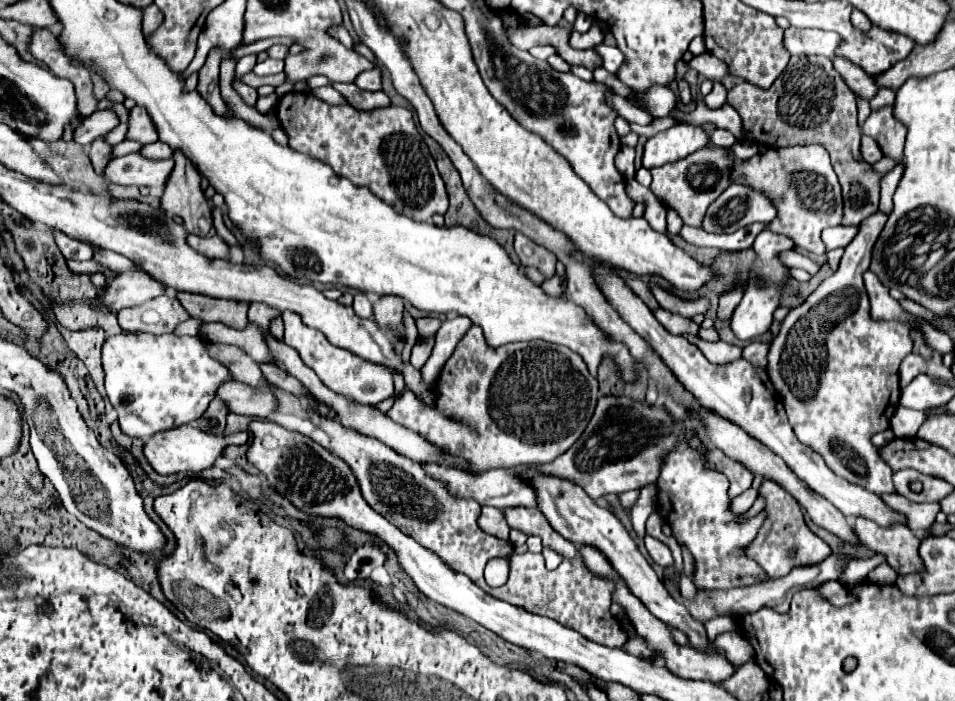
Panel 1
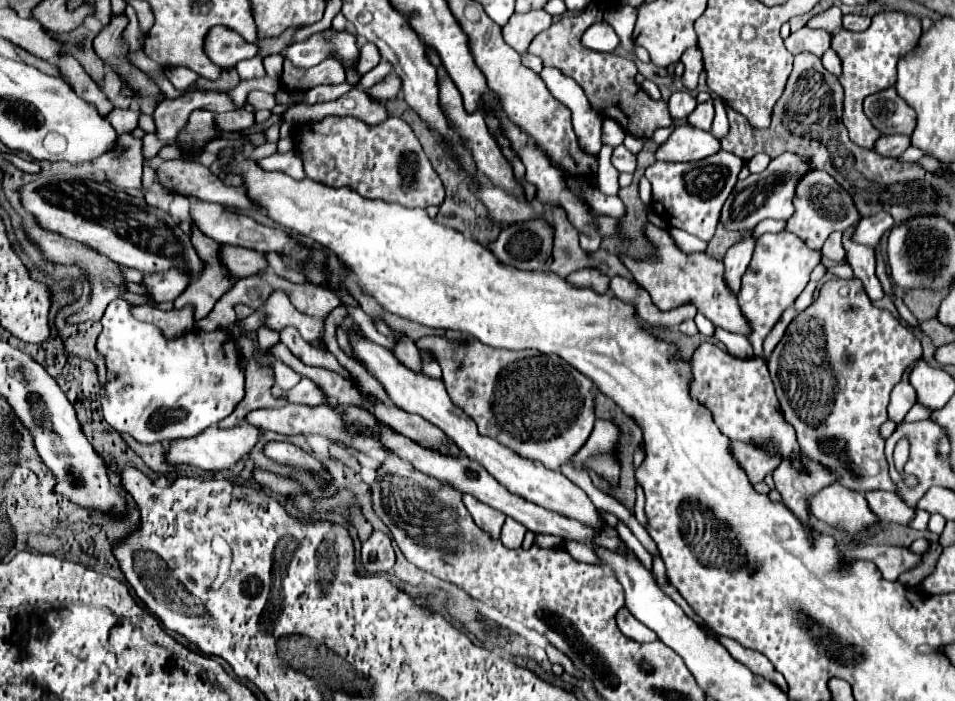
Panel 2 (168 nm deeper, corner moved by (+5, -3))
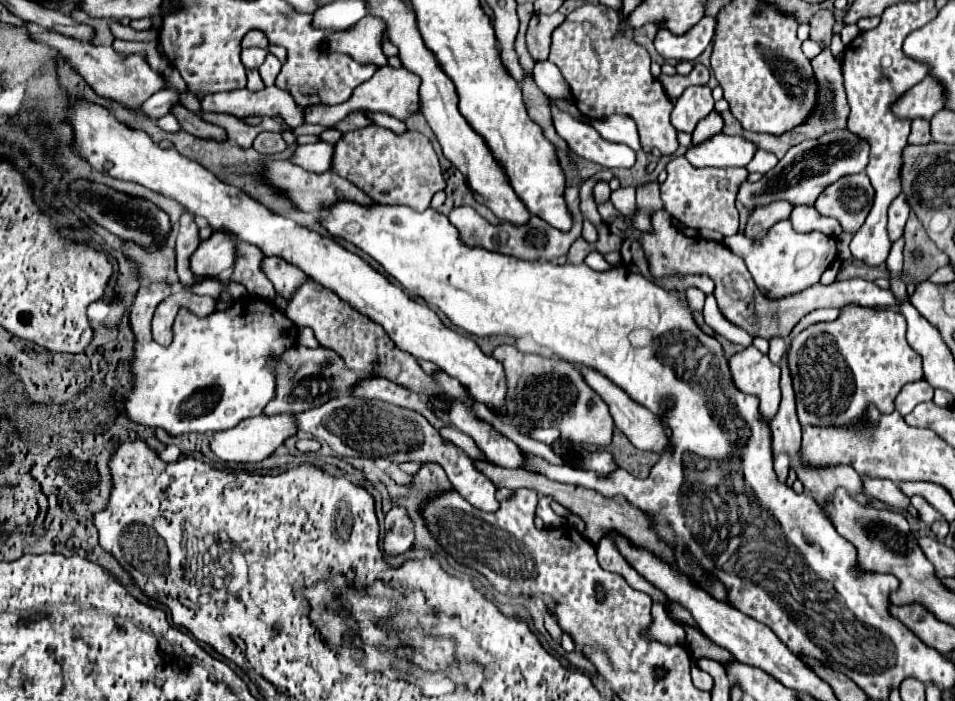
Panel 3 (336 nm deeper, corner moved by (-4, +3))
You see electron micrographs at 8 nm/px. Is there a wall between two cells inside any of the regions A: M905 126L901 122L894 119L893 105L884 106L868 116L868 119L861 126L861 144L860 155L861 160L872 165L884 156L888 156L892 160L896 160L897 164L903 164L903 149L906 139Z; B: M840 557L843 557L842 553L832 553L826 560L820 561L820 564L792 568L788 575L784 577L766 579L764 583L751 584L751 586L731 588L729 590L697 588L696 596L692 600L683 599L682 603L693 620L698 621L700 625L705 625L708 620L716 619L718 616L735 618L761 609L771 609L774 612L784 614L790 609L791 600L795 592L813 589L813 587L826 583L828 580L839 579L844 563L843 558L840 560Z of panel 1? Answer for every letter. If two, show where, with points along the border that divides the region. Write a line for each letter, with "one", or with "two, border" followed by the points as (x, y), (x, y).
A: two, border (863, 135), (871, 137), (883, 155)
B: one

